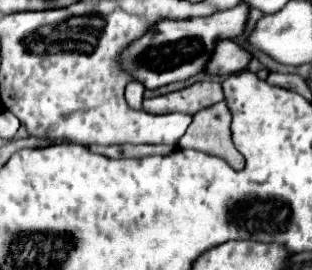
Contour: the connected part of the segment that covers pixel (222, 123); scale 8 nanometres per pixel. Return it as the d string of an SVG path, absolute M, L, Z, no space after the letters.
M219 102L193 116L193 122L185 136L179 140L179 146L219 156L233 170L241 170L245 166L245 158L235 150L229 126L231 112L225 102Z

